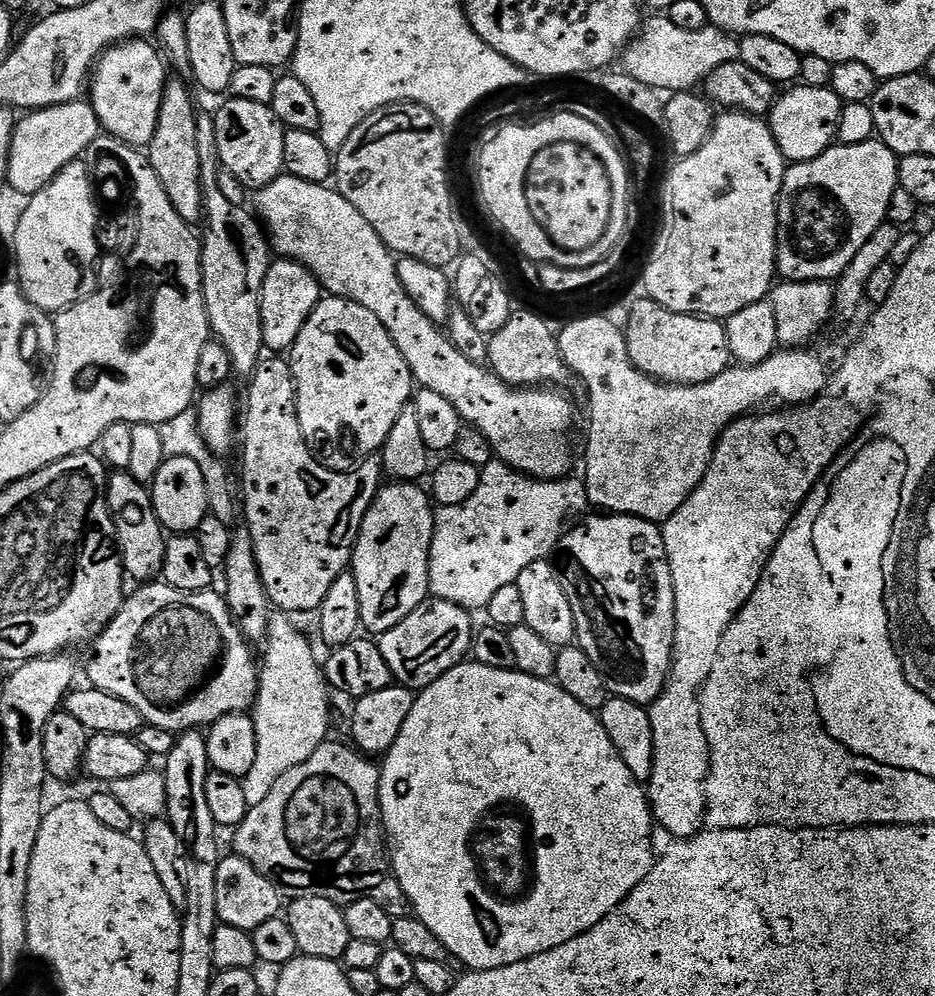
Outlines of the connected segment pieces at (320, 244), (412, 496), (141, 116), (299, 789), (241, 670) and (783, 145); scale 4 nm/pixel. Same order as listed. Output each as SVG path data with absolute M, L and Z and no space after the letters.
M282 174L265 188L259 189L257 196L260 196L256 200L260 207L258 216L270 237L275 255L306 265L325 293L338 295L343 300L353 300L358 302L358 306L366 306L366 310L370 310L370 314L374 314L374 318L386 326L386 334L390 334L394 346L398 346L398 354L406 358L406 366L410 366L413 381L420 388L429 388L434 390L434 394L442 394L442 398L446 398L446 402L458 410L465 425L477 428L491 442L495 459L537 480L562 480L571 473L568 471L572 468L571 428L576 420L575 406L555 387L517 388L502 382L502 378L498 378L491 367L483 363L475 364L444 330L418 308L414 298L406 294L402 282L398 282L397 257L385 246L382 238L378 238L374 226L370 226L370 222L366 222L366 218L362 218L362 214L358 214L350 202L346 202L341 192L328 184L315 184Z
M388 482L381 487L376 493L376 497L372 499L372 504L368 508L368 513L364 516L364 521L360 527L360 537L356 540L356 546L352 549L352 562L350 570L354 574L354 578L358 582L358 602L362 605L361 625L365 629L368 628L372 634L379 634L390 630L394 626L398 626L398 622L402 622L402 618L406 618L413 610L425 600L429 599L430 593L428 583L430 582L430 548L432 539L434 538L434 530L436 529L436 512L434 511L434 501L427 491L420 489L421 485L416 482Z
M144 38L113 44L101 55L90 84L90 103L98 114L101 129L111 139L133 146L147 146L154 138L164 101L164 68L166 72L166 64L157 45Z
M332 743L320 744L318 750L314 750L314 754L310 754L310 758L306 758L306 762L302 762L302 766L294 766L294 770L286 770L286 774L282 774L282 778L278 778L278 782L274 782L274 790L270 790L270 794L266 794L266 798L262 802L249 807L246 818L234 830L234 836L236 836L235 855L250 862L250 866L254 866L254 870L258 870L258 874L262 874L270 882L274 882L274 886L280 889L285 897L330 898L335 904L341 906L346 906L350 902L362 898L370 898L374 902L378 902L378 906L396 910L400 903L402 905L405 903L406 897L395 872L392 870L390 852L386 847L386 833L380 818L380 768L377 765L372 765L368 761L371 759L367 755L361 754L355 747L349 746L347 748L344 744Z
M144 582L139 585L136 593L129 595L124 601L113 620L108 623L107 628L96 637L92 652L92 661L88 664L87 683L93 688L102 690L106 694L114 694L122 698L122 702L130 702L138 714L142 714L145 724L162 726L166 730L181 734L188 729L203 729L205 726L211 726L224 716L232 716L235 712L247 713L255 705L256 694L260 690L260 677L258 675L258 660L252 657L249 641L245 640L240 632L240 627L232 617L232 612L228 608L228 601L223 595L220 596L216 590L206 592L183 592L174 590L174 586L163 582Z
M805 83L789 87L785 92L788 92L785 96L783 93L777 97L766 120L778 142L780 153L785 161L798 164L818 158L826 149L837 143L844 103L831 88L812 88Z

